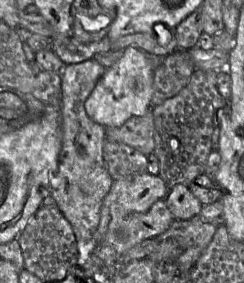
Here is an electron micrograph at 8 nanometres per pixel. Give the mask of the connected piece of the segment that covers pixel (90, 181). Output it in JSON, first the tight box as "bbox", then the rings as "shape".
{"bbox":[50,59,114,255],"shape":[[[90,59],[76,64],[65,64],[60,73],[62,145],[58,156],[58,170],[50,181],[50,191],[56,206],[71,224],[81,254],[90,255],[97,246],[94,233],[100,221],[102,203],[114,181],[103,160],[106,128],[87,115],[84,103],[105,71],[105,67]]]}

